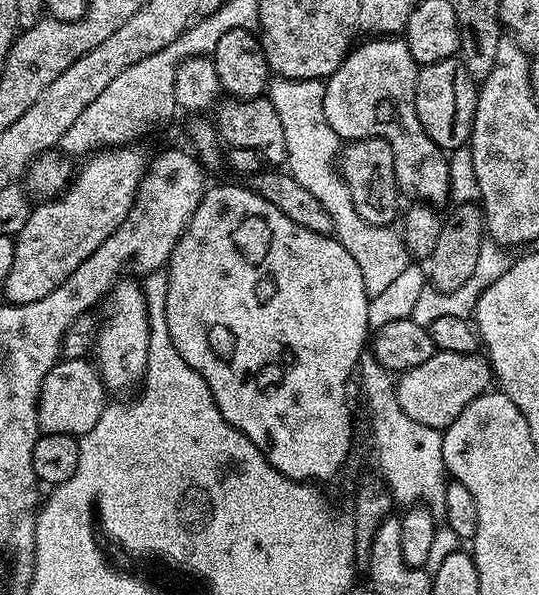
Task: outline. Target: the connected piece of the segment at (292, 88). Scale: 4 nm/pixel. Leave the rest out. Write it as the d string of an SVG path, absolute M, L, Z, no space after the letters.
M274 78L268 85L268 98L280 114L284 125L284 142L288 146L285 167L289 174L304 186L327 210L332 220L332 235L352 254L360 274L364 277L366 295L372 297L385 289L412 263L412 257L402 241L399 229L385 224L364 222L352 194L336 167L340 155L340 141L336 130L324 118L324 90L322 80L286 80Z

